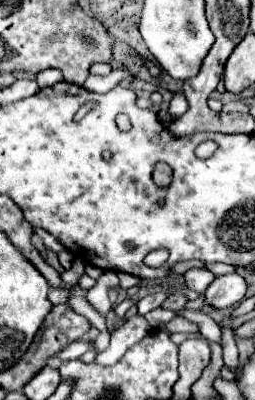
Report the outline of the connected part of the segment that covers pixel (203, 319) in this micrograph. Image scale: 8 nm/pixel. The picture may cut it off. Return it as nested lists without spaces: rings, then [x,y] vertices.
[[[179,311],[183,317],[187,317],[189,321],[193,321],[193,323],[197,323],[199,327],[201,327],[201,335],[207,339],[207,341],[213,341],[213,343],[223,343],[221,341],[221,329],[219,329],[219,325],[209,317],[209,315],[205,315],[205,313],[201,313],[201,311]]]

